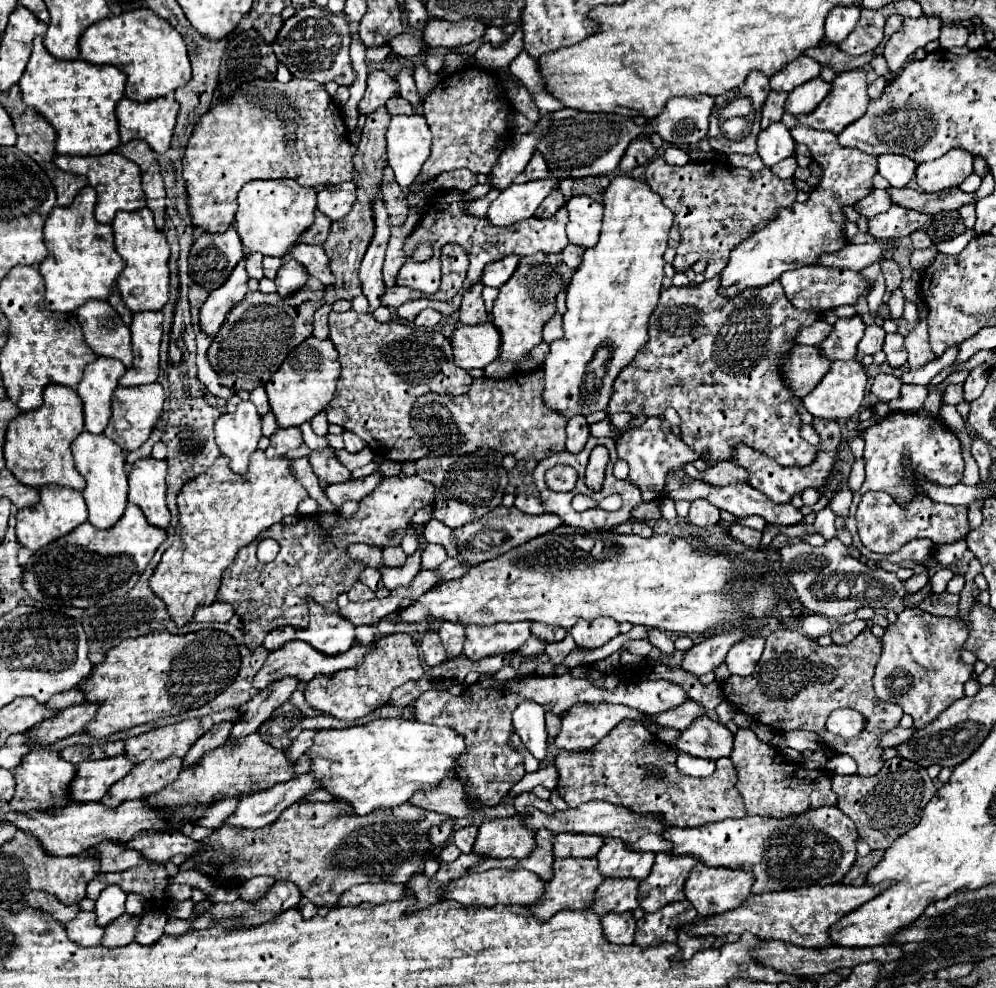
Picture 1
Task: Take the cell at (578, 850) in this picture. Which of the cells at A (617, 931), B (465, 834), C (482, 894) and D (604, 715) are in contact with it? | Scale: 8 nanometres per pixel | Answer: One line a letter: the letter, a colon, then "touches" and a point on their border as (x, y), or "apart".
A: apart
B: apart
C: apart
D: apart

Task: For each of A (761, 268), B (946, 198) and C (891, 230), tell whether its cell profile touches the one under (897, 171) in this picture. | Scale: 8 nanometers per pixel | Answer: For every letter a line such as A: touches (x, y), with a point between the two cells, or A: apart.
A: touches (877, 164)
B: touches (898, 187)
C: apart

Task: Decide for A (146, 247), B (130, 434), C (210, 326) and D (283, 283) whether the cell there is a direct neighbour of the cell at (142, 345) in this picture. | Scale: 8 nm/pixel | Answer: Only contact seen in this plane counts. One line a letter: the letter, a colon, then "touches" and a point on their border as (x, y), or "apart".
A: touches (147, 310)
B: touches (137, 385)
C: apart
D: apart

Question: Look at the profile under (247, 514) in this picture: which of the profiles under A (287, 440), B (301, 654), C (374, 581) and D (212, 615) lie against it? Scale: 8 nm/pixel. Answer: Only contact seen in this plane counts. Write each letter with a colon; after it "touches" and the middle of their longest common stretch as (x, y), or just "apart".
A: touches (272, 457)
B: apart
C: apart
D: touches (202, 606)

